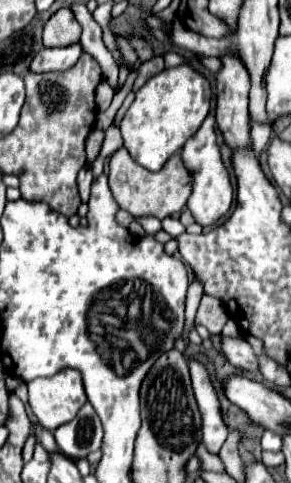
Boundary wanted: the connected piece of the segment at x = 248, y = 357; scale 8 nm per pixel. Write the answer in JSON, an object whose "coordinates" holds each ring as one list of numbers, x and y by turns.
{"coordinates":[[221,335,221,349,223,349,223,355,227,357,227,361,231,365,245,369,245,371,259,371,257,357,245,339]]}

